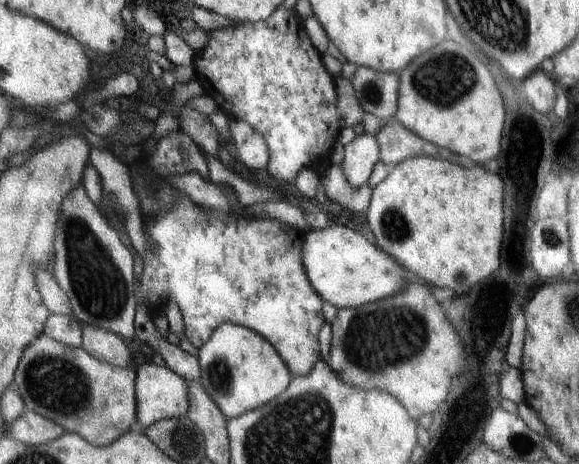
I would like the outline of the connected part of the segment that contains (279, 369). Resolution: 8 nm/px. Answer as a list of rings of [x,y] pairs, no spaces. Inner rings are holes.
[[[227,322],[201,349],[202,384],[214,397],[229,420],[269,405],[290,387],[293,374],[283,361],[282,353],[262,333],[244,325]]]

